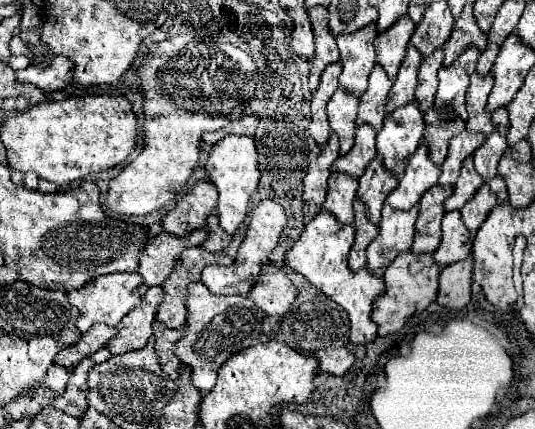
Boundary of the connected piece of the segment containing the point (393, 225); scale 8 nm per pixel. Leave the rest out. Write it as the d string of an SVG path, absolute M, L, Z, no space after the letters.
M383 204L379 234L367 246L367 268L375 276L383 276L399 252L411 250L417 216L419 204L415 204L411 210L395 210L389 204Z

